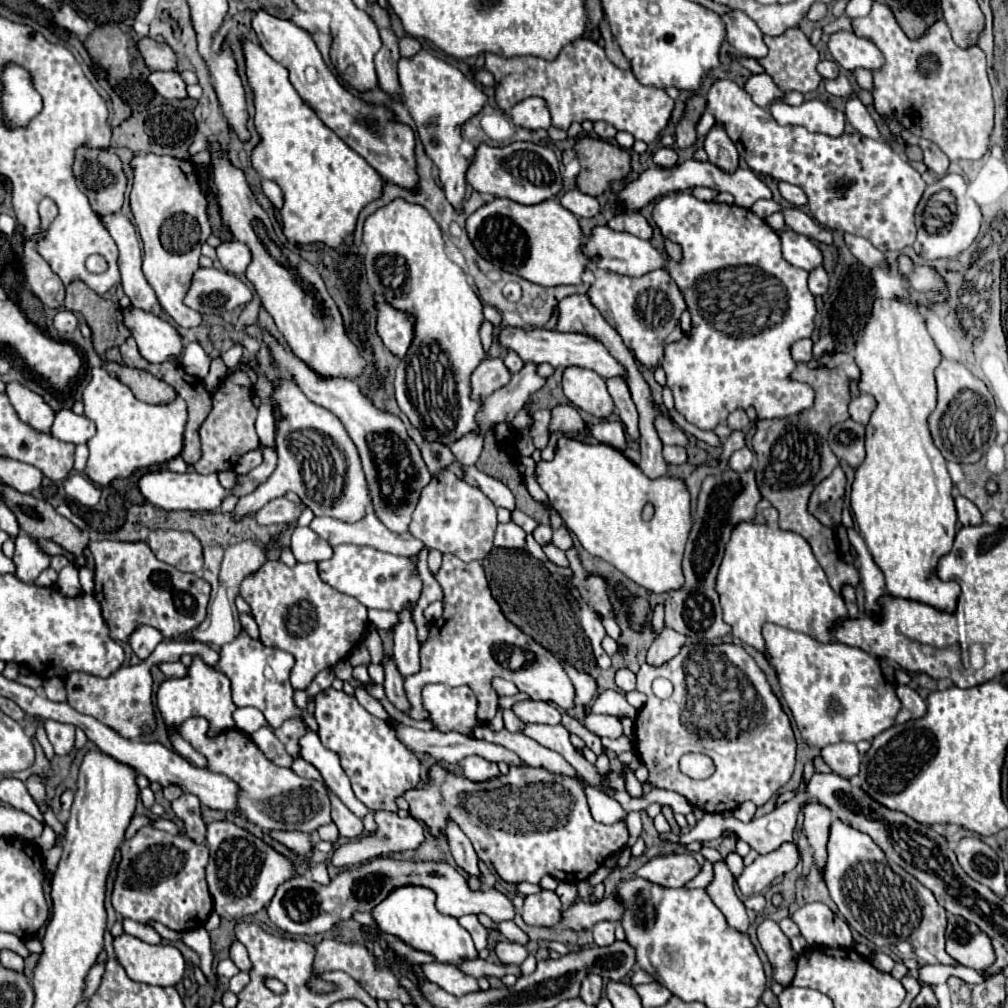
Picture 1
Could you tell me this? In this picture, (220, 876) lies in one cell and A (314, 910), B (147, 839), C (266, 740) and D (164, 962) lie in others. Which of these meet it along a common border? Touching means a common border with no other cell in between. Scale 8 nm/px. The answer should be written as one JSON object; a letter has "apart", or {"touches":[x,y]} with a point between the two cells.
{"A":{"touches":[280,885]},"B":{"touches":[205,876]},"C":"apart","D":"apart"}

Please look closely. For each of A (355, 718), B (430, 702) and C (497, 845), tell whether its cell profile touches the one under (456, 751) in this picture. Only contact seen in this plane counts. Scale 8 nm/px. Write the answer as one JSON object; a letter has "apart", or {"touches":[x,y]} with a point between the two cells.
{"A":{"touches":[404,744]},"B":{"touches":[452,729]},"C":{"touches":[516,765]}}

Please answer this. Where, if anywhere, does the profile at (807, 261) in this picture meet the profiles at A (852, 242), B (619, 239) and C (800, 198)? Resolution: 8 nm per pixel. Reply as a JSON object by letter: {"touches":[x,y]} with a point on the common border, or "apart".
{"A":"apart","B":{"touches":[785,258]},"C":"apart"}

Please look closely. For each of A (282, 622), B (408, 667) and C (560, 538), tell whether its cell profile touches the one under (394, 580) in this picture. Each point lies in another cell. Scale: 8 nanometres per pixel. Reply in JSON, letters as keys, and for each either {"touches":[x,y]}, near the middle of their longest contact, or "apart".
{"A":{"touches":[337,589]},"B":{"touches":[404,605]},"C":"apart"}

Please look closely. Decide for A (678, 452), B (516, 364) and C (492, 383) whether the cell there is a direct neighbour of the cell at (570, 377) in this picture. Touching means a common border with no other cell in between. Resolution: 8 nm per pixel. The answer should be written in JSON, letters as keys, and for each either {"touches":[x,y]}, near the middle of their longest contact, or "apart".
{"A":"apart","B":"apart","C":"apart"}

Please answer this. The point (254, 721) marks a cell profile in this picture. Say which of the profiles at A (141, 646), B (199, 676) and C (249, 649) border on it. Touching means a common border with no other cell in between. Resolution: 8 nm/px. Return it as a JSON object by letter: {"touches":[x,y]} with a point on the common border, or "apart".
{"A":"apart","B":{"touches":[233,718]},"C":{"touches":[257,709]}}

